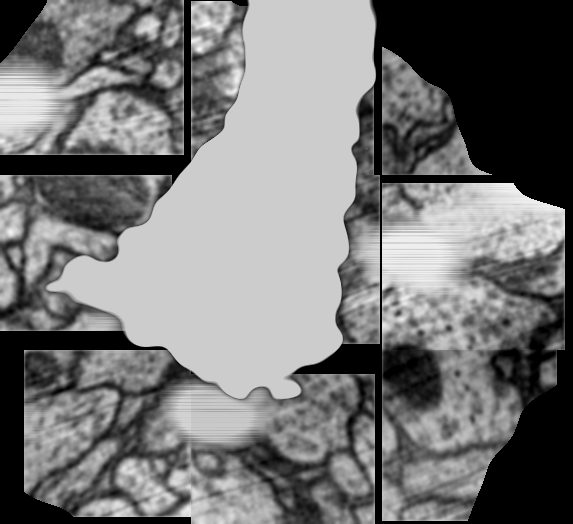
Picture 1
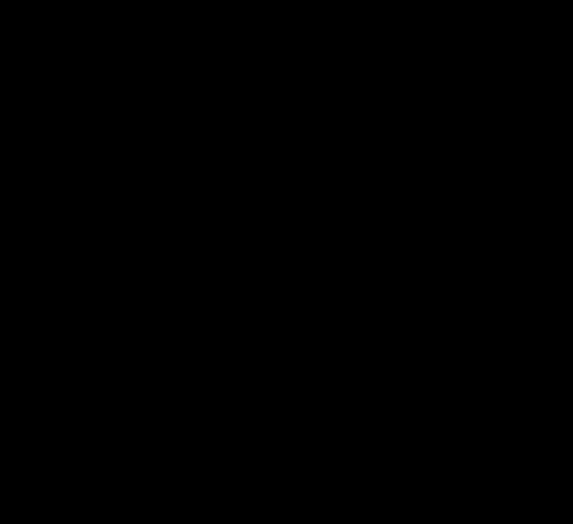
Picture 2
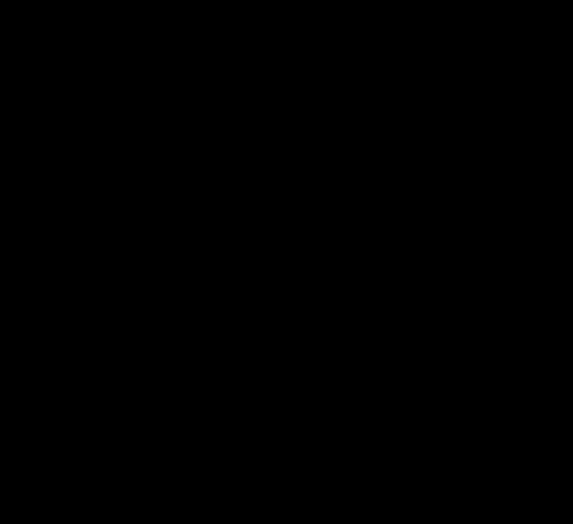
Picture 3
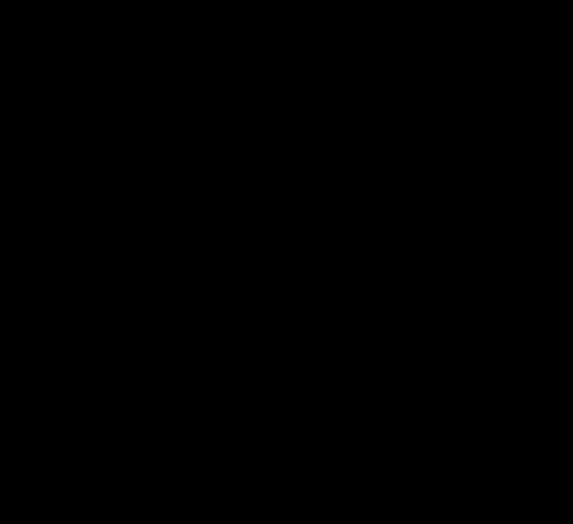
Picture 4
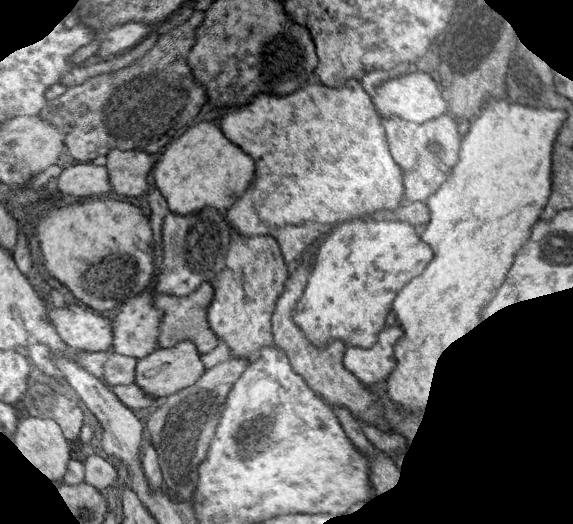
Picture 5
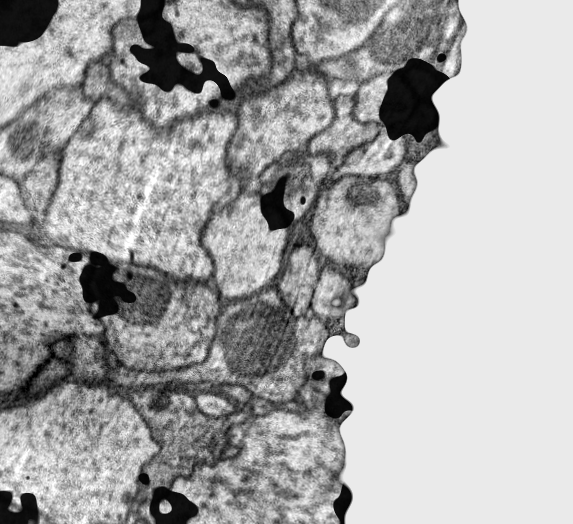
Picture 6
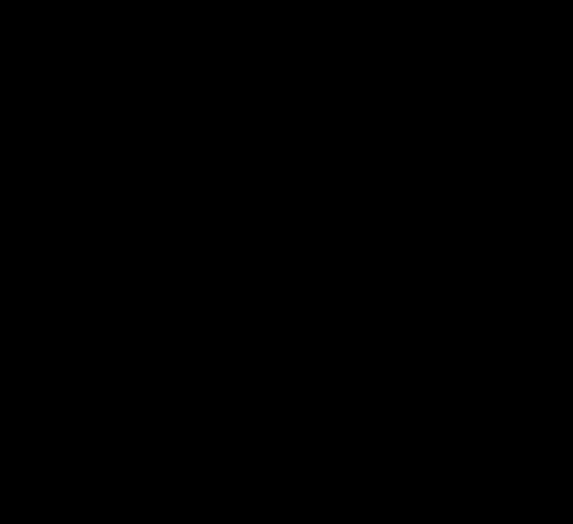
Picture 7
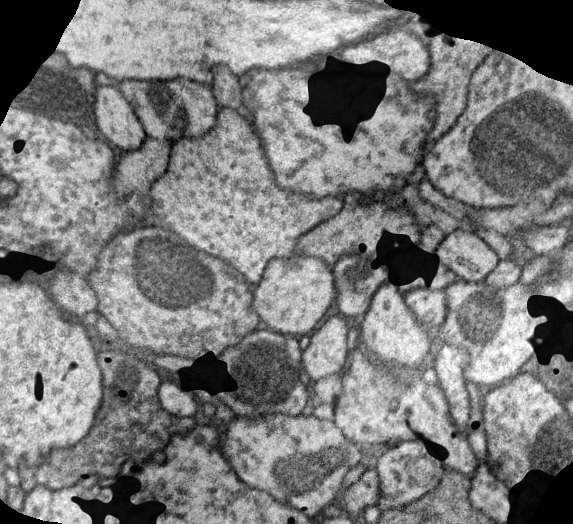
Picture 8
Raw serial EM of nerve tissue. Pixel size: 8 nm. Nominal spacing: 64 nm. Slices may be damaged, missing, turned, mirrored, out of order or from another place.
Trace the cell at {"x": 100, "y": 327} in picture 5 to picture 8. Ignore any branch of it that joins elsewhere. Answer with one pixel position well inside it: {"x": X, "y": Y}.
{"x": 450, "y": 365}

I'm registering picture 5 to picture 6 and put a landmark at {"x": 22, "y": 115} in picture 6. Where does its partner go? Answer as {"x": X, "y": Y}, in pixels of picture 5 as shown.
{"x": 454, "y": 159}

